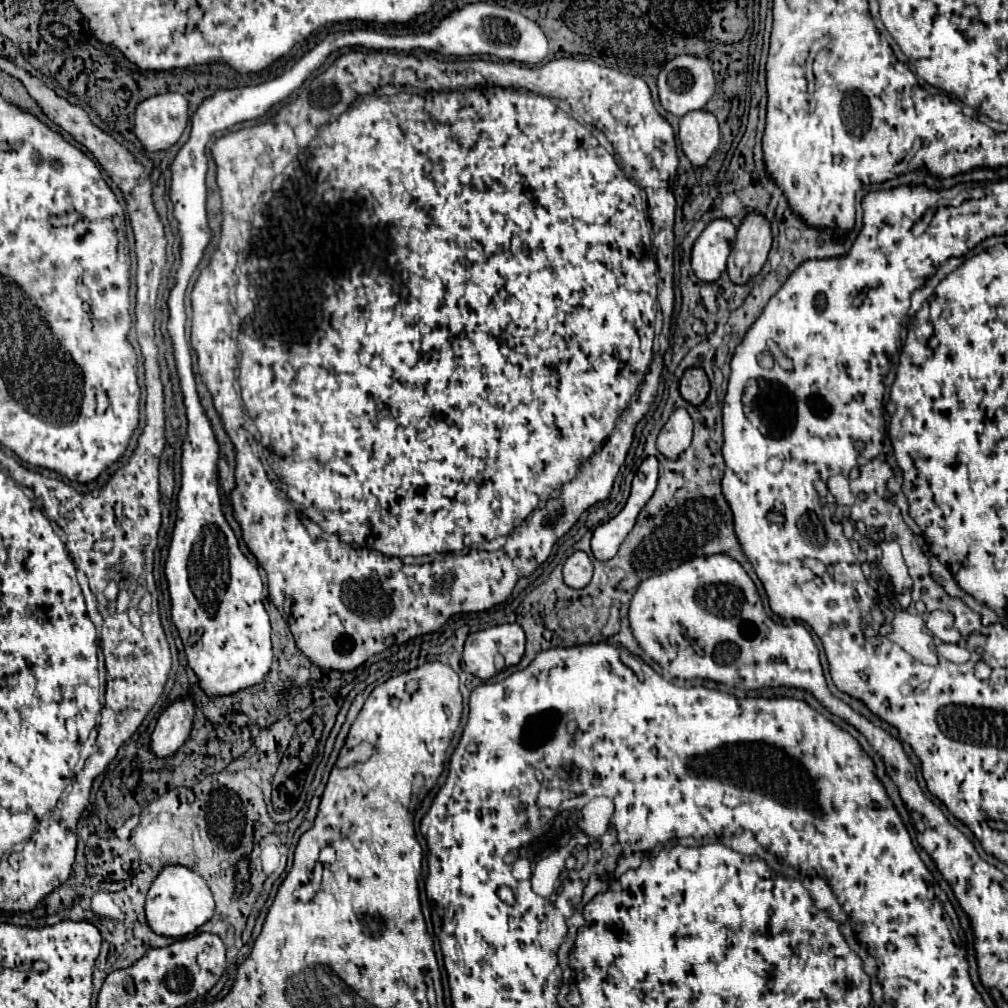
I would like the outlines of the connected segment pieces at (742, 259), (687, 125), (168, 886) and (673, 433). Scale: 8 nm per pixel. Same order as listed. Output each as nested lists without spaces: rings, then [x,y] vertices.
[[[748,214],[738,228],[736,244],[728,258],[728,276],[734,284],[746,284],[764,266],[772,246],[770,224],[760,214]]]
[[[692,110],[680,118],[678,140],[694,166],[704,166],[720,144],[718,120],[708,110]]]
[[[166,866],[156,876],[146,898],[146,918],[156,934],[184,938],[194,934],[214,914],[214,898],[206,880],[186,866]]]
[[[680,408],[672,412],[670,420],[664,424],[664,428],[658,434],[658,450],[668,460],[676,460],[692,442],[692,418],[690,414]]]

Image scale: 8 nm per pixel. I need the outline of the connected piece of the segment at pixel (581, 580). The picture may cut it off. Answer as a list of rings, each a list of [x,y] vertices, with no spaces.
[[[574,552],[564,564],[564,582],[570,588],[584,588],[592,580],[592,562],[584,552]]]

